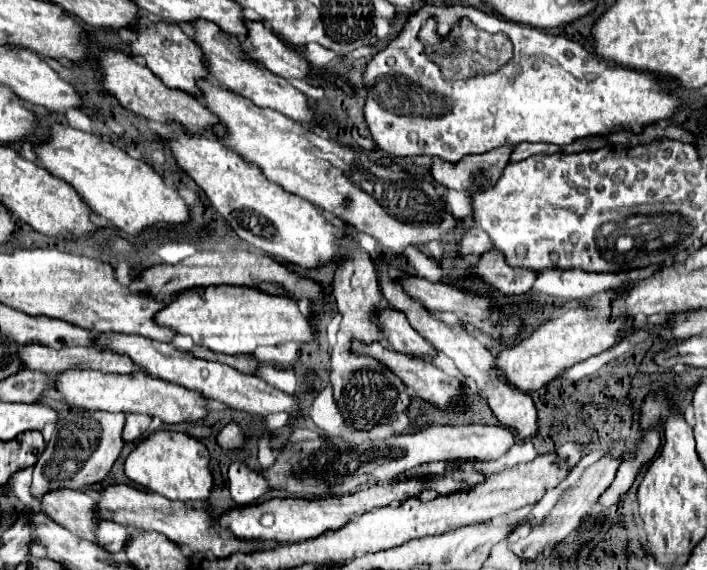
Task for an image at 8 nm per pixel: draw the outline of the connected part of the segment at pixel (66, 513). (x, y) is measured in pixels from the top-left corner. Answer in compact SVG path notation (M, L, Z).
M57 488L43 494L39 500L39 508L47 514L53 522L67 528L75 536L91 538L93 524L97 520L93 498L81 490L71 488Z

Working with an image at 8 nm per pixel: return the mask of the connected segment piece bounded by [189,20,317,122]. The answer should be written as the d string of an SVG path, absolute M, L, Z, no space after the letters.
M195 20L195 22L189 22L189 24L195 30L193 42L201 48L207 72L215 82L219 82L221 86L225 86L227 90L231 90L239 96L249 98L253 104L257 104L261 108L271 108L271 110L283 112L291 120L299 120L299 122L315 122L317 120L315 114L307 106L307 96L303 92L299 92L297 88L293 88L285 78L269 72L259 62L249 60L243 54L241 44L237 44L237 36L223 32L219 26L215 26L207 20Z

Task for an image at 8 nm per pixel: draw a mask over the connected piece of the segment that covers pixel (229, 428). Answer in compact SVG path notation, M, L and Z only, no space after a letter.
M229 422L219 430L217 444L223 450L235 450L235 448L241 448L247 442L247 438L249 436L247 436L247 430L243 426L239 426L237 422Z

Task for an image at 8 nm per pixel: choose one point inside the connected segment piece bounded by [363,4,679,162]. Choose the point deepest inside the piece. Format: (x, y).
(552, 90)

